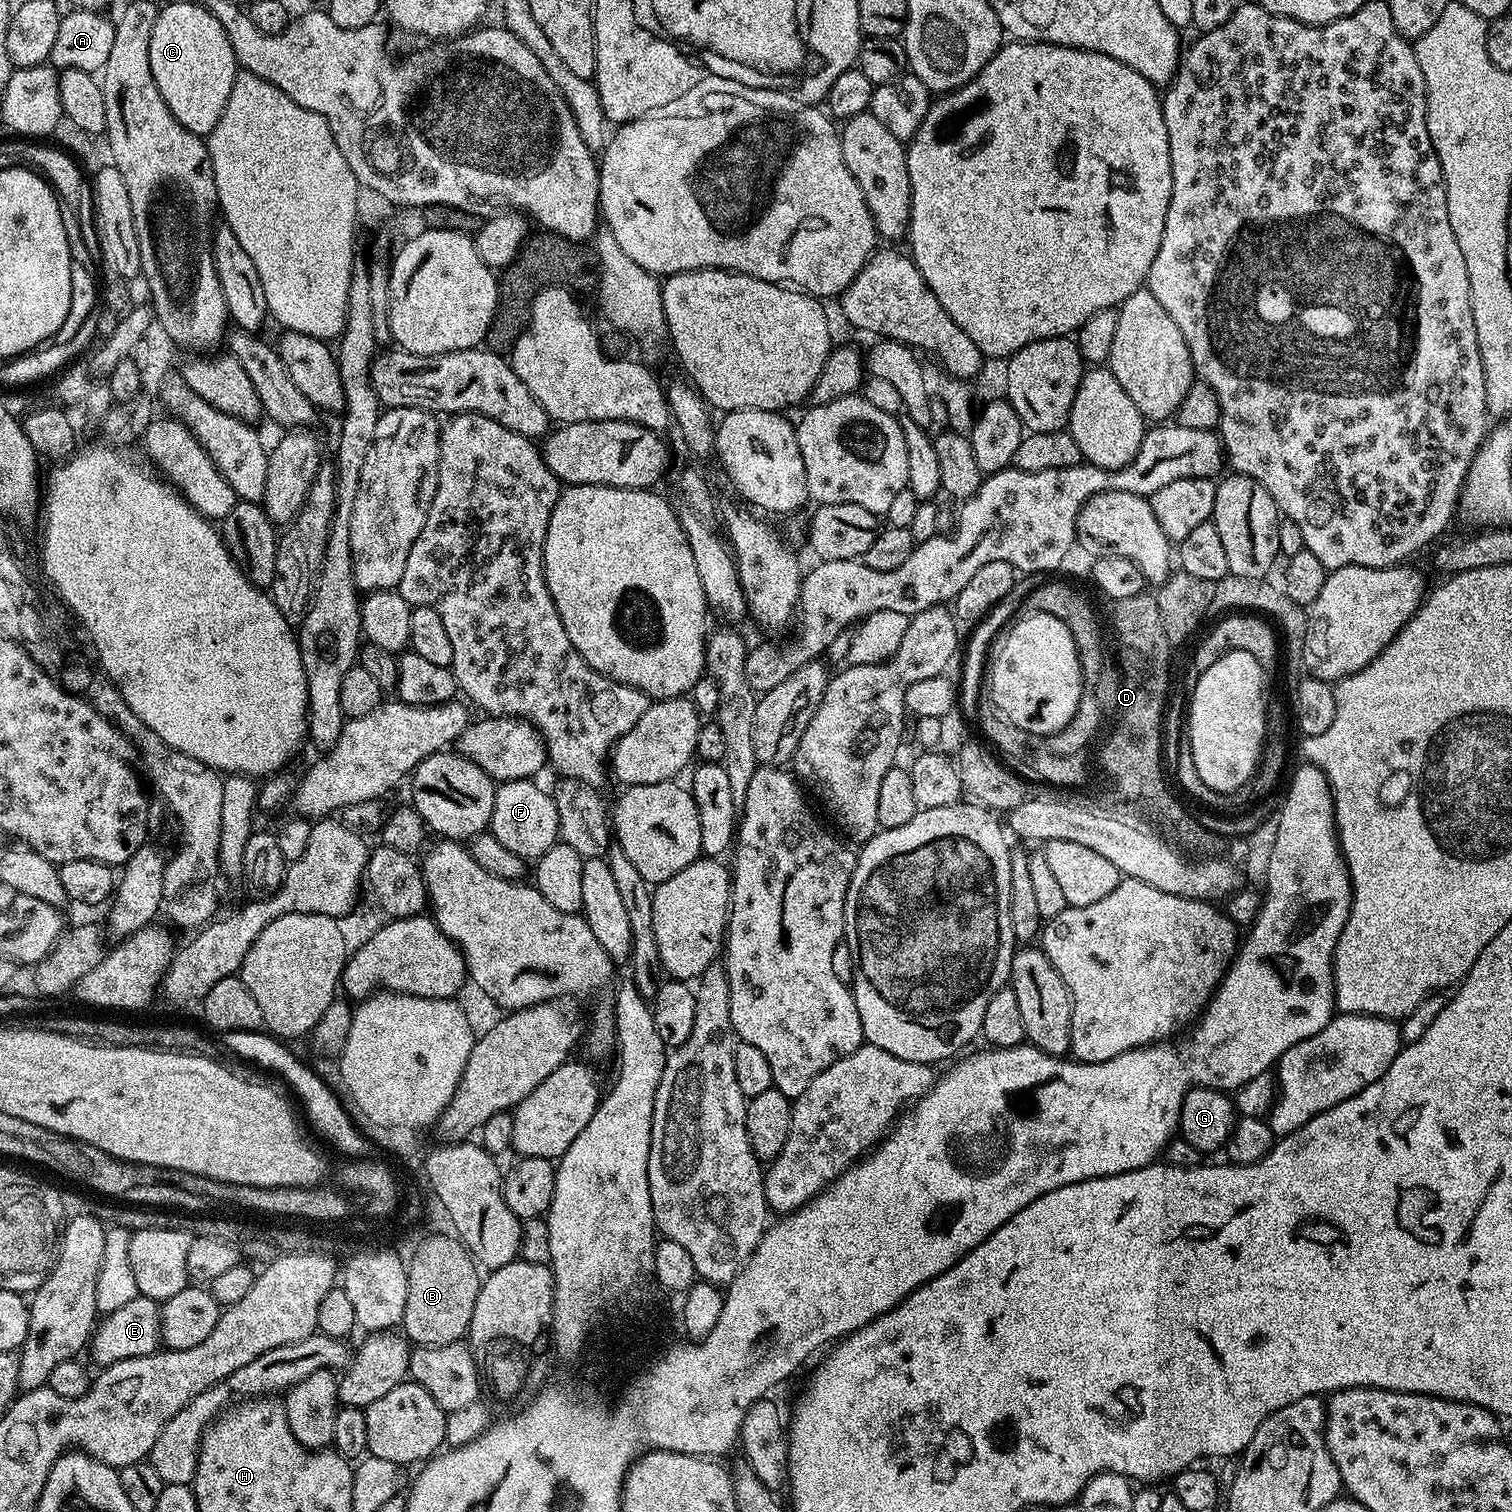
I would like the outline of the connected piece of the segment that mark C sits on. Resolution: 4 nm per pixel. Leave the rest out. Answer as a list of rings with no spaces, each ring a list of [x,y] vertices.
[[[203,3],[168,4],[159,9],[150,34],[150,70],[174,118],[201,138],[218,126],[238,71],[230,38]]]

